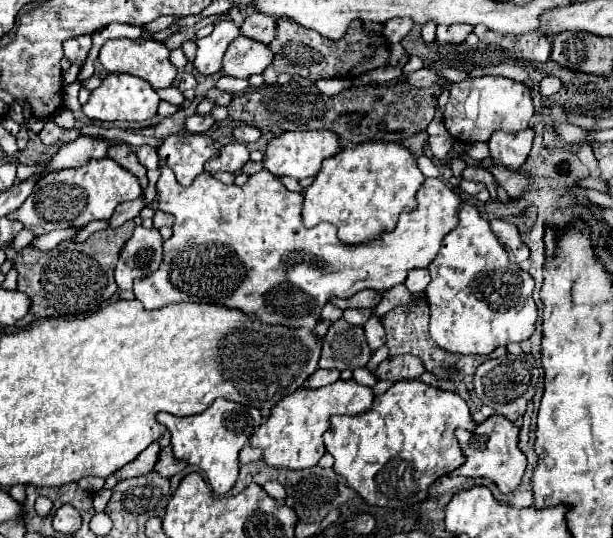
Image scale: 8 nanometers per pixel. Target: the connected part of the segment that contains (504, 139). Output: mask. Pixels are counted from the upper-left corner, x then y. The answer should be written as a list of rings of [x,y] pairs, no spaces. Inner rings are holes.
[[[525,129],[519,133],[501,133],[495,131],[493,139],[489,139],[489,149],[491,149],[491,157],[507,167],[509,171],[517,171],[529,157],[531,151],[531,143],[533,143],[533,129]]]

